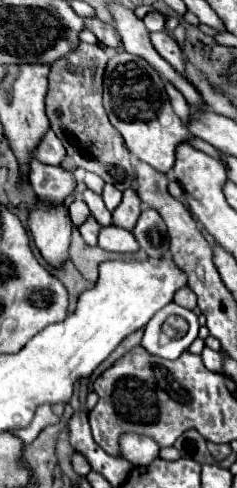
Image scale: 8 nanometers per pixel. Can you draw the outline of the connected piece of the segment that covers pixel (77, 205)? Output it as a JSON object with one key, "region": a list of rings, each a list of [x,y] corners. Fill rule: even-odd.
{"region":[[[76,198],[68,206],[68,210],[70,210],[70,218],[72,218],[72,224],[74,226],[80,226],[80,222],[84,222],[84,218],[90,216],[90,210],[88,210],[88,206],[84,206],[84,200],[82,198]]]}

